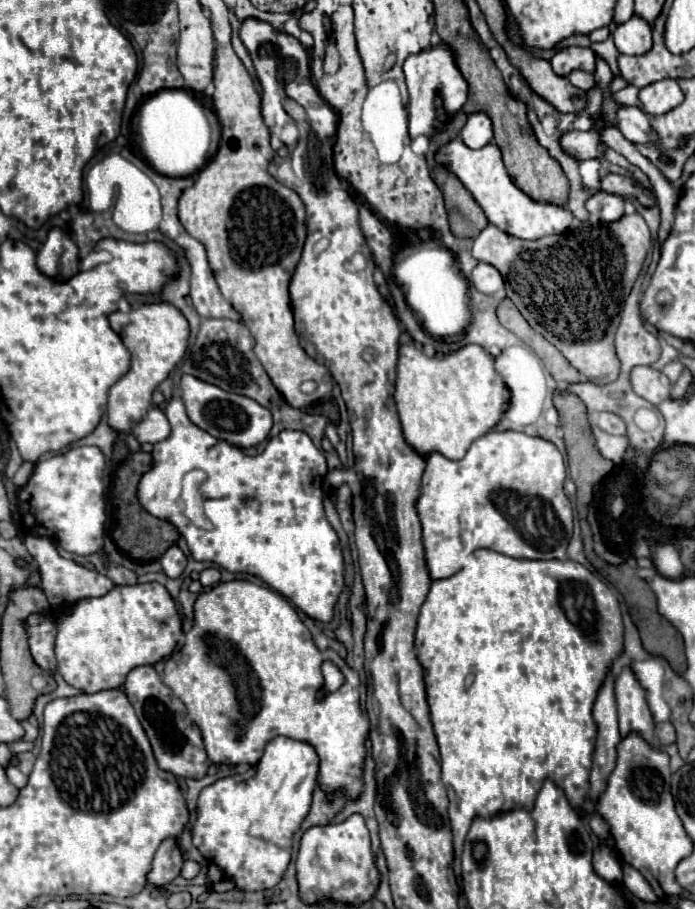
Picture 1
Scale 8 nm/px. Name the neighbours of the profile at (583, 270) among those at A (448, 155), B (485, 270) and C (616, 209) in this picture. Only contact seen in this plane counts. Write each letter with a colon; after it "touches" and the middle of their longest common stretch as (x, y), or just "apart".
A: touches (524, 238)
B: touches (496, 269)
C: touches (605, 222)

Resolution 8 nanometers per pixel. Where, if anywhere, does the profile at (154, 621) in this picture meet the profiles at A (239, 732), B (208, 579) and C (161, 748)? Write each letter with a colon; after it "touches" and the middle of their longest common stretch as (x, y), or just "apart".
A: touches (171, 653)
B: apart
C: touches (131, 670)

